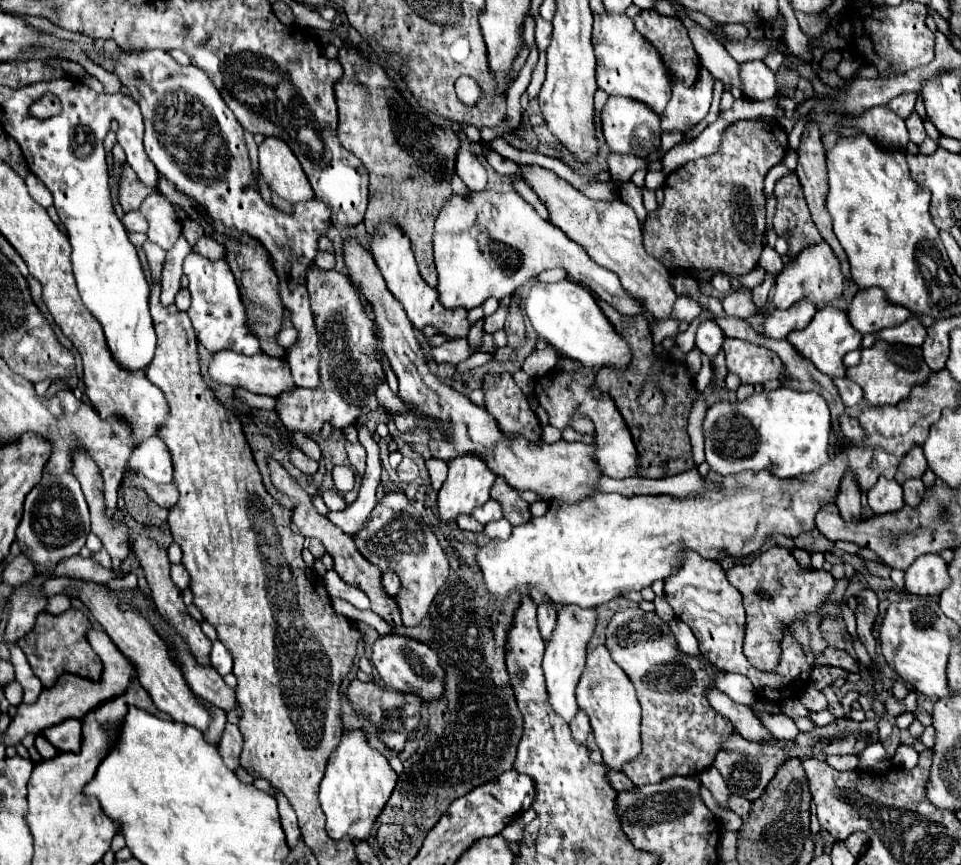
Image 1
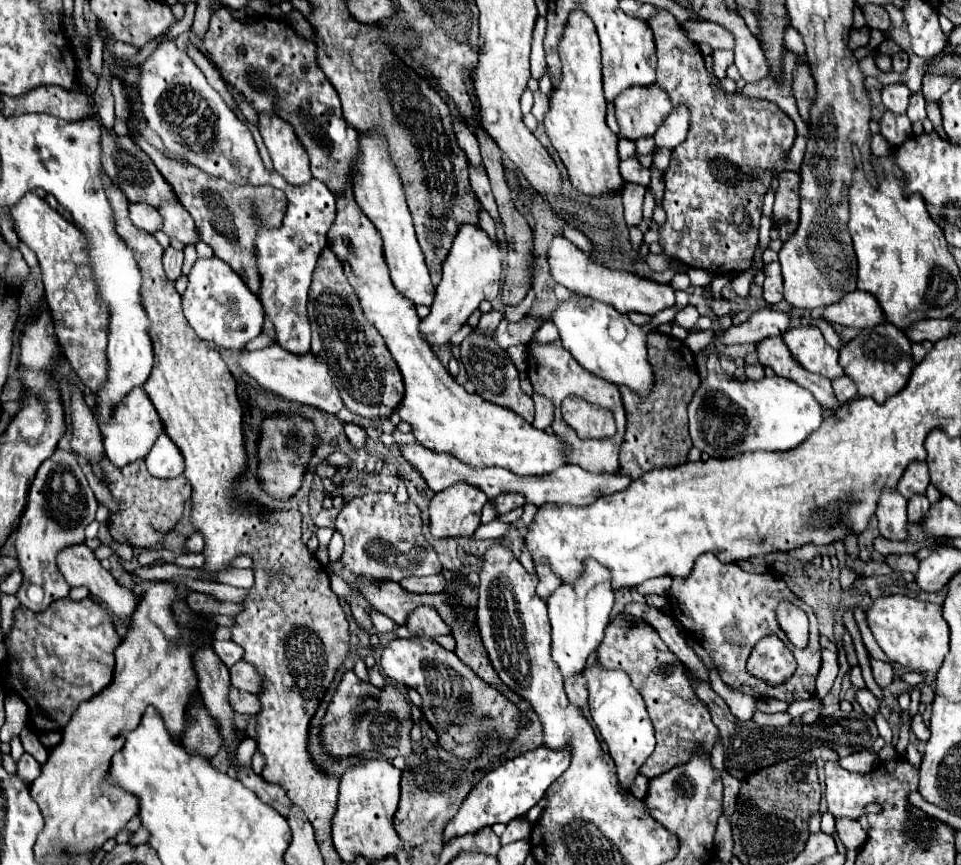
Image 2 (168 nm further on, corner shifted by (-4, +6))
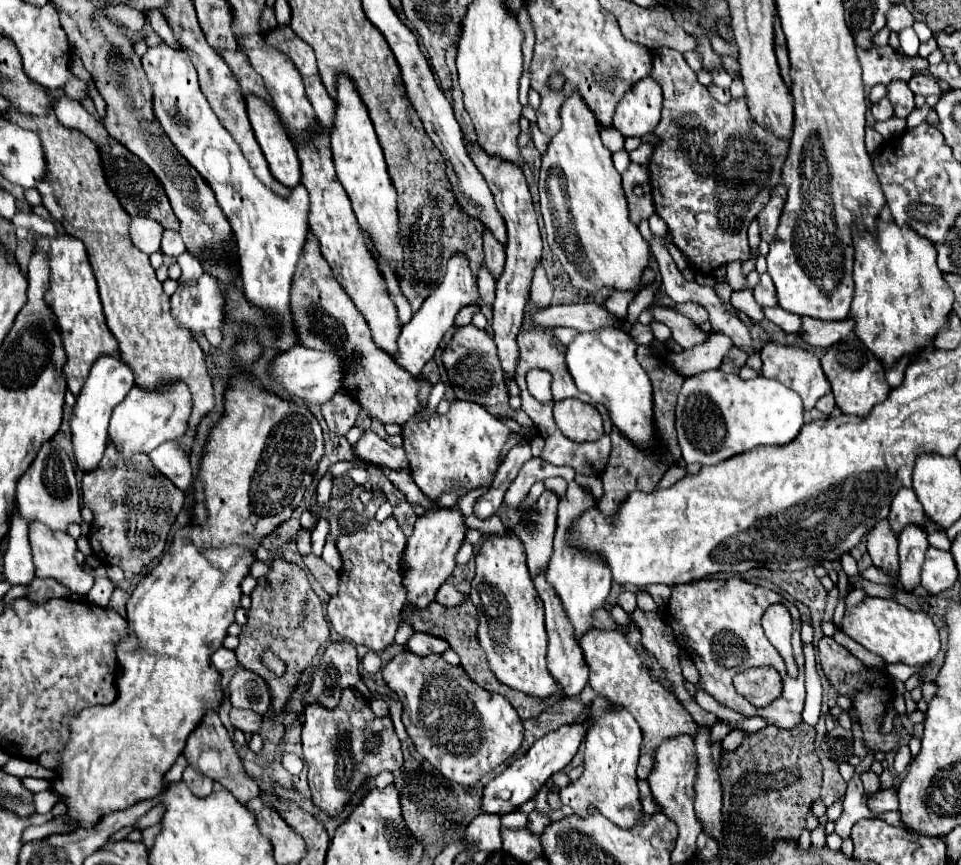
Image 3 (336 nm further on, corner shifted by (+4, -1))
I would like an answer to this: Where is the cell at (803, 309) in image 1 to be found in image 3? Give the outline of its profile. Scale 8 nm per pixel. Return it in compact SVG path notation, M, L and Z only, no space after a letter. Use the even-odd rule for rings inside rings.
M711 334L709 340L703 344L683 350L681 354L669 354L667 362L669 362L669 366L673 366L673 370L677 370L677 374L687 378L697 372L719 368L723 358L731 350L731 346L733 346L733 342L729 336Z

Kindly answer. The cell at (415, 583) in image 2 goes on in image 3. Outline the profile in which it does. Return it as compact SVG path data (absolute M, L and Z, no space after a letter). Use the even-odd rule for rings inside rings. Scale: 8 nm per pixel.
M443 584L437 592L437 602L443 604L443 606L449 606L449 608L455 608L455 606L461 606L461 602L465 602L467 596L461 594L455 586L451 584Z

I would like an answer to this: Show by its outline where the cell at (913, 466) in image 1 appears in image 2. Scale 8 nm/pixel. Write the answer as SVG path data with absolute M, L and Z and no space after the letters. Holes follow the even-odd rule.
M913 461L905 469L905 473L903 473L903 477L901 477L899 485L897 485L897 491L905 499L909 499L909 495L913 495L913 493L925 493L929 483L931 483L931 479L929 479L927 463L925 461Z

